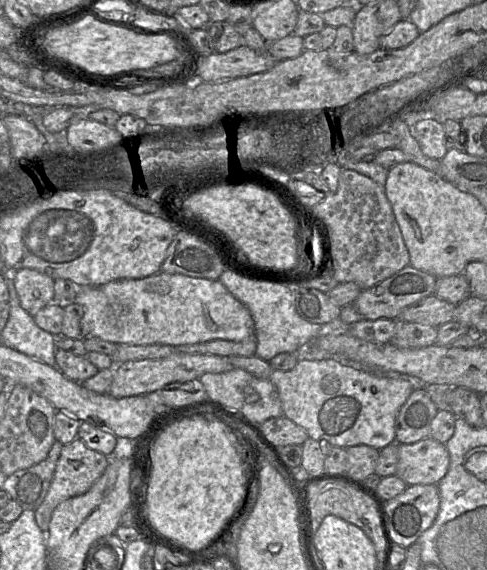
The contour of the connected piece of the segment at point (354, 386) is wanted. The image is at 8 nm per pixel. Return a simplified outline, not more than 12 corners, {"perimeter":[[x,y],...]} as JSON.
{"perimeter":[[228,357],[277,388],[311,439],[381,450],[396,442],[406,378],[333,359],[279,371]]}

